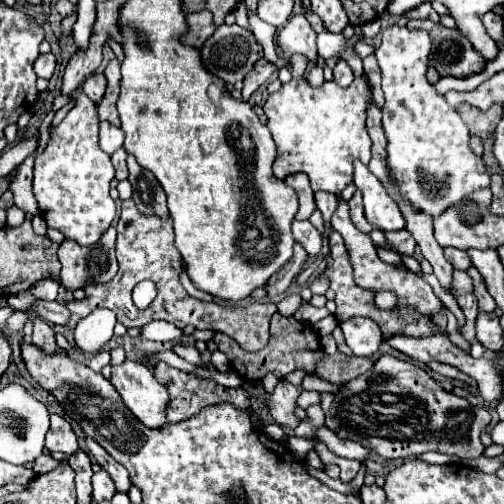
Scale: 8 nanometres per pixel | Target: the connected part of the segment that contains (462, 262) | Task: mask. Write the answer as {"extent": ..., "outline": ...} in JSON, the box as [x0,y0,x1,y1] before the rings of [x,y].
{"extent":[444,247,472,271],"outline":[[[444,247],[444,255],[446,255],[446,259],[454,265],[454,269],[462,269],[462,271],[466,271],[466,269],[472,265],[472,263],[470,263],[468,253],[466,253],[466,251],[462,251],[462,249]]]}

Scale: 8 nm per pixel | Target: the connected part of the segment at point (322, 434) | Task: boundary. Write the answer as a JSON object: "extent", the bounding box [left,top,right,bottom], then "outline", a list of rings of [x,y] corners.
{"extent":[316,425,368,461],"outline":[[[326,425],[316,429],[316,439],[322,441],[324,445],[328,445],[328,449],[338,455],[338,457],[346,457],[346,459],[356,459],[356,461],[364,461],[368,455],[368,449],[364,449],[362,445],[354,443],[354,441],[344,441],[340,439],[334,431],[330,431]]]}

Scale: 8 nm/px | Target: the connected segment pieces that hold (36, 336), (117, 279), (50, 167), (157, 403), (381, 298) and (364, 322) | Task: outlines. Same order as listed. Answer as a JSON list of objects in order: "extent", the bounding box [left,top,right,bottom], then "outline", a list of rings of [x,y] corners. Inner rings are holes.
[{"extent":[32,317,68,353],"outline":[[[34,317],[34,331],[32,331],[32,345],[38,345],[44,353],[68,353],[66,349],[56,345],[54,339],[54,327],[50,327],[46,321]]]},{"extent":[64,199,276,353],"outline":[[[128,199],[128,201],[122,201],[120,221],[118,221],[116,229],[118,229],[116,255],[118,255],[120,269],[112,281],[108,281],[104,285],[88,285],[84,289],[88,299],[84,299],[84,301],[72,299],[72,301],[64,303],[66,309],[70,311],[70,319],[66,323],[68,329],[74,329],[76,323],[80,319],[84,319],[86,315],[90,315],[94,309],[106,307],[106,309],[112,309],[116,313],[118,321],[126,327],[142,327],[148,321],[164,319],[168,323],[174,323],[180,329],[184,329],[186,325],[194,325],[196,329],[222,331],[228,337],[232,337],[234,341],[238,341],[238,345],[242,345],[242,349],[246,349],[248,353],[254,353],[254,351],[264,349],[268,345],[268,323],[270,323],[270,317],[276,313],[274,303],[220,305],[216,301],[208,303],[208,301],[194,299],[184,291],[184,287],[178,281],[180,253],[174,245],[174,229],[172,229],[170,217],[168,219],[144,217],[138,213],[134,201]],[[142,279],[152,279],[156,283],[156,289],[158,289],[154,303],[144,311],[138,309],[132,301],[132,289]]]},{"extent":[34,93,116,245],"outline":[[[80,93],[74,107],[52,131],[46,149],[34,163],[34,197],[40,215],[50,229],[58,229],[66,239],[72,239],[78,245],[94,245],[112,225],[116,215],[116,205],[108,193],[110,181],[114,179],[114,167],[110,157],[98,147],[98,127],[100,119],[96,115],[96,103]]]},{"extent":[110,361,168,429],"outline":[[[124,361],[110,377],[126,407],[150,429],[166,423],[168,393],[154,373],[140,361]]]},{"extent":[374,291,397,310],"outline":[[[381,291],[376,294],[374,302],[380,310],[390,310],[396,305],[397,297],[390,291]]]},{"extent":[340,317,382,357],"outline":[[[354,317],[354,319],[342,321],[340,327],[344,331],[346,345],[352,349],[354,355],[372,357],[378,351],[380,343],[382,343],[382,331],[380,331],[378,323],[374,323],[372,319]]]}]

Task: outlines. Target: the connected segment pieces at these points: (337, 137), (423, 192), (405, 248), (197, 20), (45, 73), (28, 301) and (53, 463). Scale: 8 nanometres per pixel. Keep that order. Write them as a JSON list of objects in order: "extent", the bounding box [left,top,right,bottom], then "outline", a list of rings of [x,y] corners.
[{"extent":[264,55,372,195],"outline":[[[294,55],[282,59],[288,61],[292,81],[284,83],[280,91],[272,93],[264,103],[268,117],[268,129],[276,141],[276,161],[272,165],[274,175],[284,179],[290,173],[306,173],[314,191],[328,191],[340,195],[344,187],[352,183],[354,161],[360,159],[364,165],[370,163],[372,141],[366,133],[366,109],[372,101],[372,91],[366,79],[354,79],[350,87],[338,87],[334,81],[312,89],[304,75],[308,59]]]},{"extent":[376,25,490,217],"outline":[[[398,25],[384,29],[382,43],[376,49],[376,59],[382,71],[382,91],[386,95],[382,125],[388,139],[388,167],[398,181],[400,193],[416,209],[434,217],[452,203],[466,199],[472,191],[488,187],[490,175],[486,173],[482,159],[470,151],[468,127],[456,109],[450,107],[428,83],[428,55],[428,33]]]},{"extent":[386,229,416,255],"outline":[[[402,229],[402,231],[386,233],[386,247],[400,253],[400,255],[412,255],[416,241],[412,239],[412,235],[406,229]]]},{"extent":[182,11,216,49],"outline":[[[210,11],[190,13],[188,15],[188,25],[190,25],[190,31],[182,37],[182,41],[186,45],[196,47],[196,49],[200,49],[204,45],[204,41],[210,39],[212,33],[216,31],[216,25],[214,25],[214,19],[212,19]]]},{"extent":[34,53,56,79],"outline":[[[46,53],[46,55],[40,55],[34,63],[34,71],[38,77],[42,79],[50,79],[52,73],[54,73],[54,67],[56,67],[56,59],[52,53]]]},{"extent":[7,290,36,311],"outline":[[[29,290],[10,295],[10,297],[7,298],[7,302],[10,307],[22,311],[28,310],[30,305],[32,305],[35,300],[36,298],[31,294]]]},{"extent":[34,455,62,473],"outline":[[[40,455],[36,461],[34,461],[34,473],[46,473],[46,471],[52,471],[56,469],[58,465],[62,465],[62,461],[56,461],[52,455]]]}]

